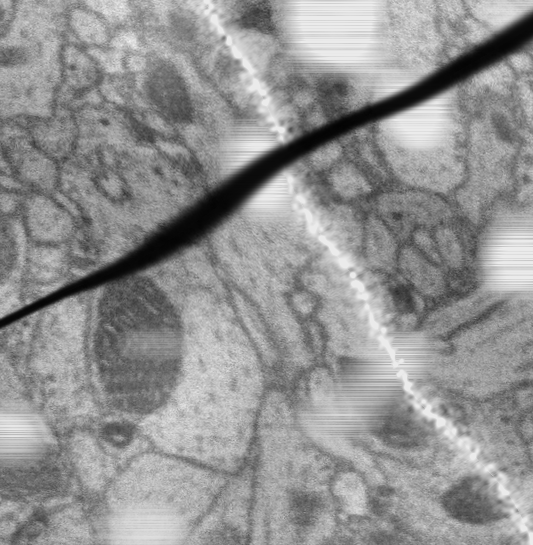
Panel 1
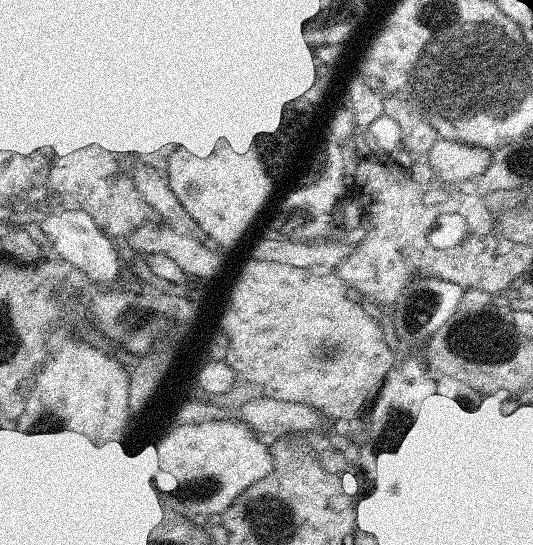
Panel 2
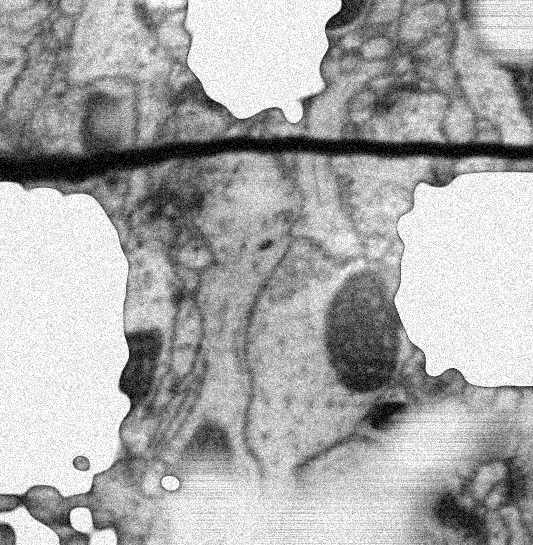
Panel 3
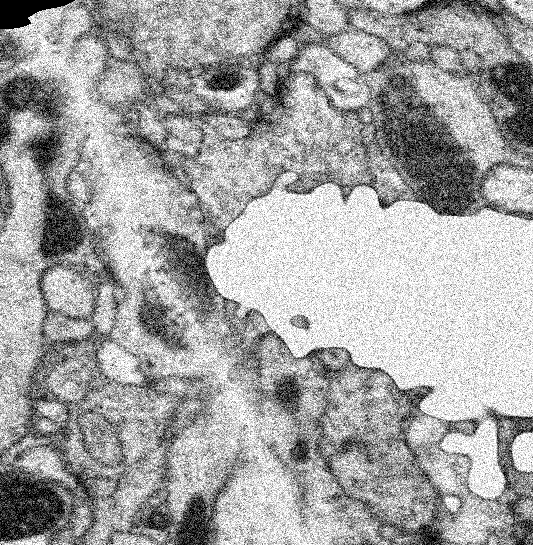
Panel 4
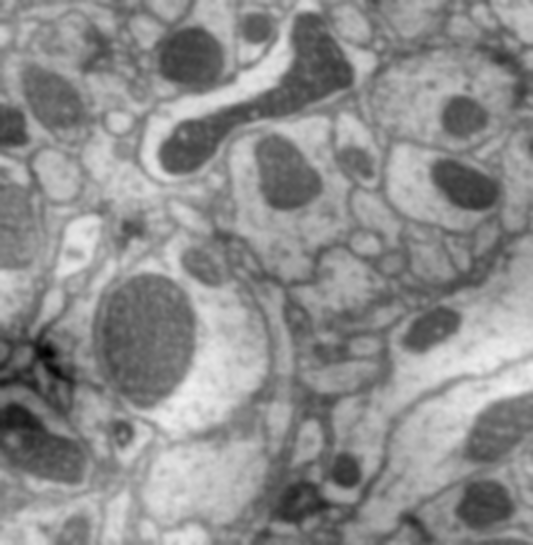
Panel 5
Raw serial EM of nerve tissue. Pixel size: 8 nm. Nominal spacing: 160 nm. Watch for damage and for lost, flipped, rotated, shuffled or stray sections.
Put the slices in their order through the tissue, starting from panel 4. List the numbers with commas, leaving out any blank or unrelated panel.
4, 3, 1, 2, 5

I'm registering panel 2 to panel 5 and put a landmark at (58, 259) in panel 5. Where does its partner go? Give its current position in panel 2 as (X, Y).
(385, 108)

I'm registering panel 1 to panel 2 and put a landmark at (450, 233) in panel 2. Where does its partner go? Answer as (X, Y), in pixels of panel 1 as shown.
(110, 182)

